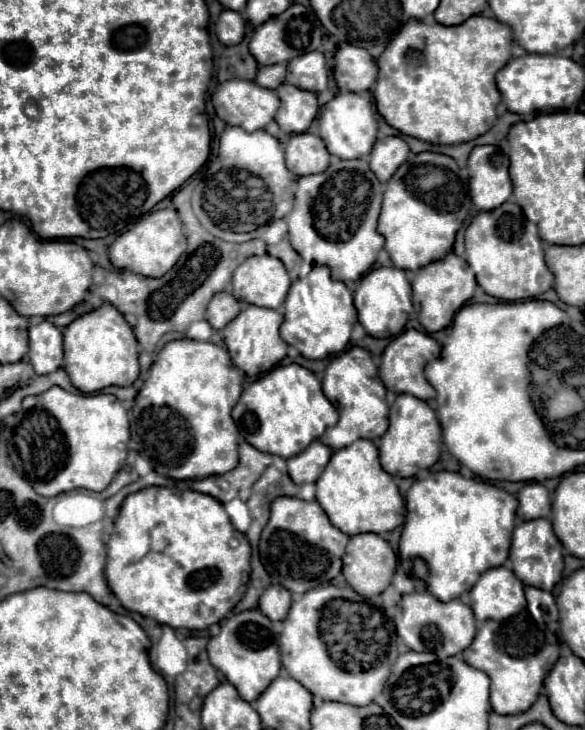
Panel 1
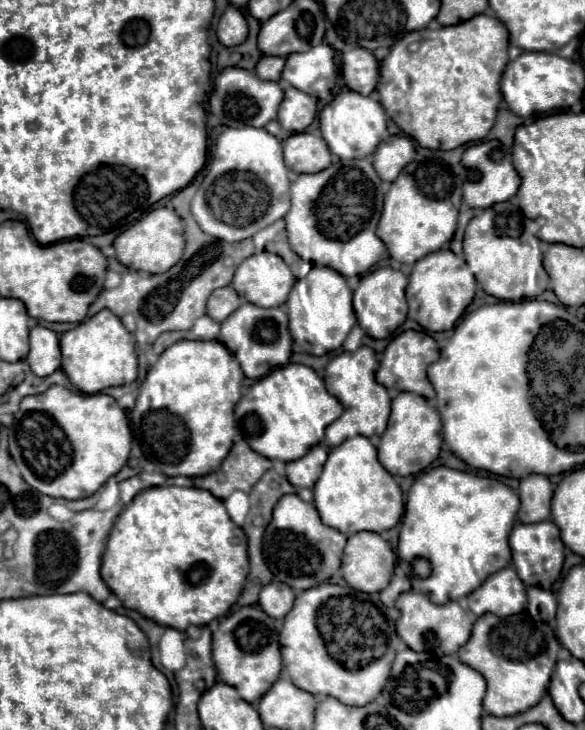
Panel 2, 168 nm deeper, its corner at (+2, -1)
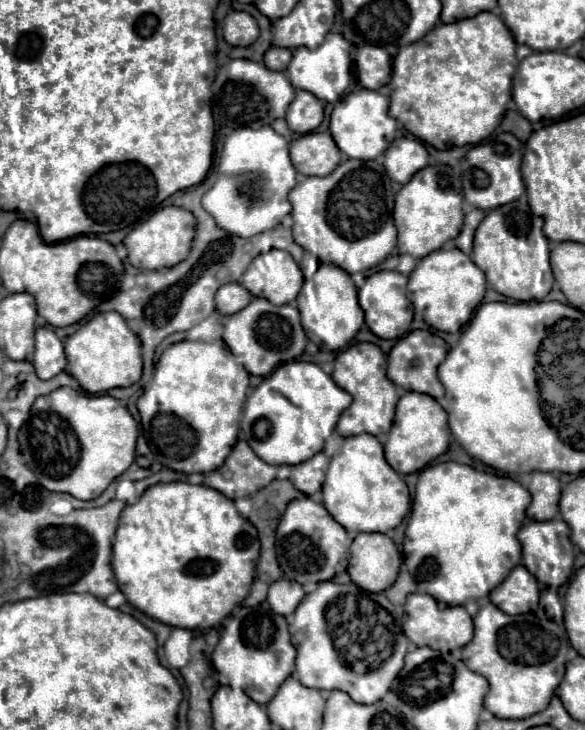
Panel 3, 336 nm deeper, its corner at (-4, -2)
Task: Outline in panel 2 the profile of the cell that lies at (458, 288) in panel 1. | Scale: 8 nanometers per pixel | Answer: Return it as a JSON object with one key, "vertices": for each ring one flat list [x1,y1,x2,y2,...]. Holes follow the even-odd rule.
{"vertices":[[450,249,434,251,414,263,408,279,406,299,410,305,410,319,420,323,426,331,448,331,452,329,466,307,472,303,476,293,476,279,468,269,466,261,454,255]]}

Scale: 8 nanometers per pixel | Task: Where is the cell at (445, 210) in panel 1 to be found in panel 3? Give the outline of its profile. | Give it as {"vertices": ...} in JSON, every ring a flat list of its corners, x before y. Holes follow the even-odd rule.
{"vertices":[[436,164,418,170,408,184,400,188,394,202,394,224,396,224,397,246,400,254,410,254,420,260,434,250,440,250,446,242,460,234,464,212,462,212,462,184,454,176,450,166]]}

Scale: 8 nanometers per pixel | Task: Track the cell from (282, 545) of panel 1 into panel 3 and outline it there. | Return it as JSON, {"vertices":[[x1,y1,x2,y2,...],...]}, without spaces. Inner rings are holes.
{"vertices":[[308,496,288,504,276,530,276,552,280,568,288,580,298,584,324,582,332,580,336,574,342,574,348,566,350,544,352,540,348,532,326,512,322,504,310,500]]}

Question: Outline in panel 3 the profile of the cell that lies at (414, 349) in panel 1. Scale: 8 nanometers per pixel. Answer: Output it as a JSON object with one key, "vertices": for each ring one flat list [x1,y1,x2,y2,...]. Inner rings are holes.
{"vertices":[[412,330,406,336,402,336,396,346,392,348,392,352,388,354,388,378,396,384,402,386,404,390,412,390,412,392,422,392,428,394,436,400,440,400,444,396,444,388,436,376,436,368,438,364,446,358,446,342,432,334,430,330]]}

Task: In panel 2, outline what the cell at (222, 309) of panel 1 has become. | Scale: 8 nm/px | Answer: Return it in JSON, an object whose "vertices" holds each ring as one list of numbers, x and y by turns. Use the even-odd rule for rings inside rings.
{"vertices":[[228,285,222,289,212,291,210,299,208,299,208,307,206,313,214,319,214,321,224,321,232,311,236,311,236,307,242,305,240,295,236,295,236,291]]}

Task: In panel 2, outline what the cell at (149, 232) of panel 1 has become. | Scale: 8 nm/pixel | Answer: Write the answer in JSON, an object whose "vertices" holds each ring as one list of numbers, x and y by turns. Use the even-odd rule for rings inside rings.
{"vertices":[[160,207,150,211,130,229,120,233,114,241,118,261,130,269,146,271,146,273,164,273,172,265,176,265,184,253,184,229,182,219,176,215,172,207]]}

